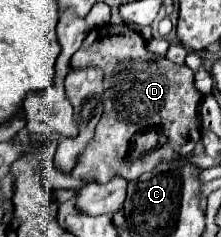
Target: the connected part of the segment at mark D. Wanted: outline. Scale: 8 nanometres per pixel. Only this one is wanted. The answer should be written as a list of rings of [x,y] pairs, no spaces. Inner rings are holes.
[[[121,25],[127,33],[113,35],[111,27],[91,31],[81,49],[73,55],[73,65],[95,65],[107,73],[107,97],[105,111],[97,123],[95,135],[89,145],[81,151],[77,165],[71,173],[75,177],[95,177],[99,183],[107,183],[113,177],[133,181],[143,173],[155,169],[159,161],[167,161],[177,155],[187,155],[195,149],[201,139],[199,127],[199,103],[201,91],[193,85],[193,71],[187,65],[173,65],[165,57],[155,57],[147,51],[143,37],[137,31]],[[161,127],[167,135],[165,145],[153,153],[145,153],[139,159],[129,157],[131,137],[139,131]],[[187,145],[187,149],[183,149]]]

